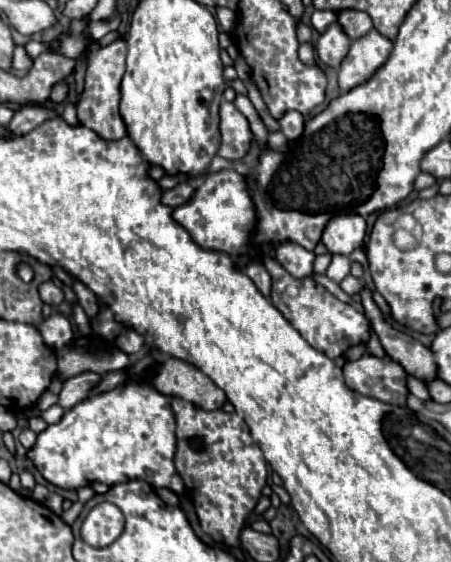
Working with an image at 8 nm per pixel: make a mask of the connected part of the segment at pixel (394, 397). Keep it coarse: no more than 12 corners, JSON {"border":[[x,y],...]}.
{"border":[[365,354],[343,366],[351,390],[405,404],[405,370]]}

